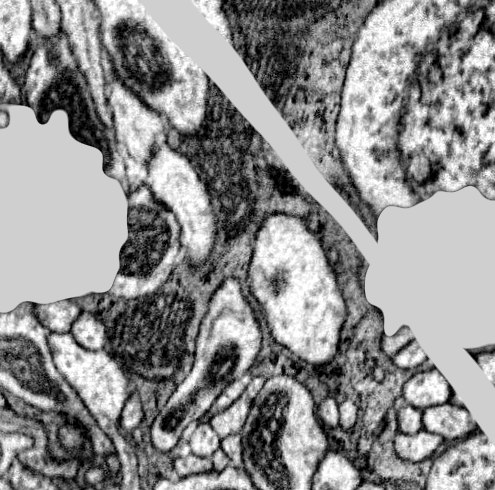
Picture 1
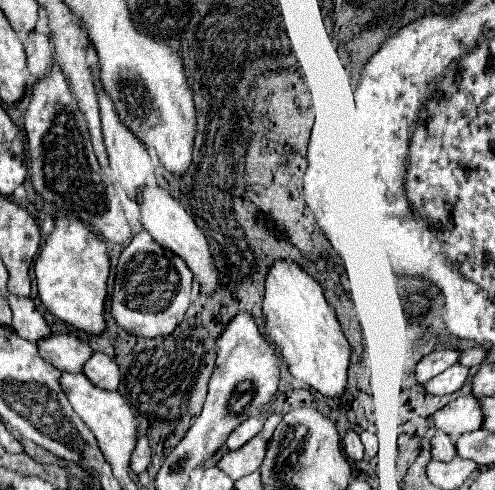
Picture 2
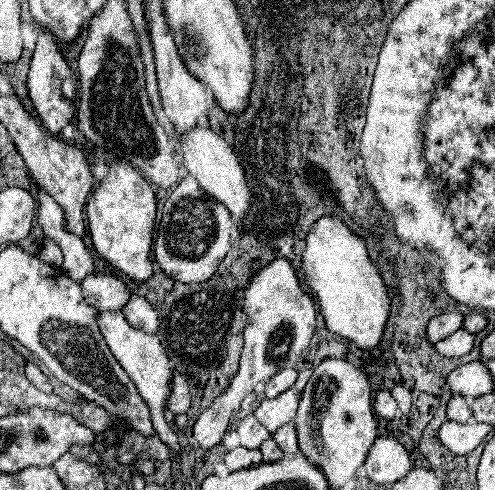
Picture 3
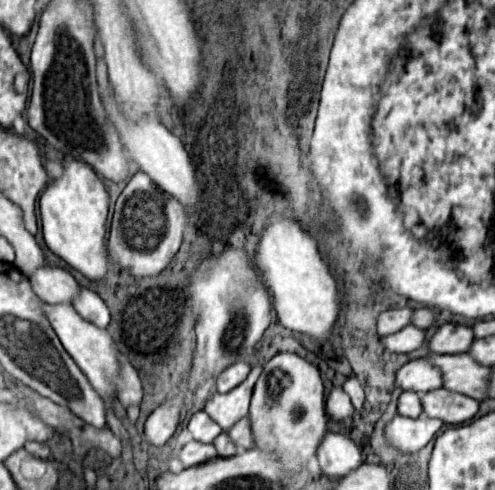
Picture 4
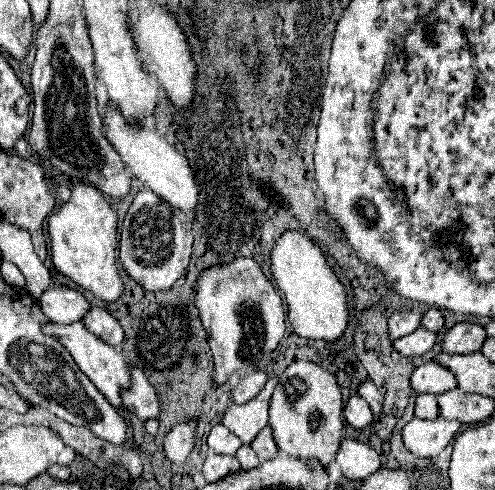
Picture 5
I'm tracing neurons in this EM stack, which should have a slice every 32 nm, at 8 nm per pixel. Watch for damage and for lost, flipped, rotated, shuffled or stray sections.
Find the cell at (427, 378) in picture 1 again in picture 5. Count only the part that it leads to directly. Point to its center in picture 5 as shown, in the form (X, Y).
(432, 379)

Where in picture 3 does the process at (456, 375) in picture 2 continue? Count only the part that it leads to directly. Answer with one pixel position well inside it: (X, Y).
(460, 344)

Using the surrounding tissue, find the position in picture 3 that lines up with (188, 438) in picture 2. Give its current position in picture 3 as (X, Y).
(229, 385)

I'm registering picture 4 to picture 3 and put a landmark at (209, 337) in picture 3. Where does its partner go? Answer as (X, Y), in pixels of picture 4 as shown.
(161, 333)

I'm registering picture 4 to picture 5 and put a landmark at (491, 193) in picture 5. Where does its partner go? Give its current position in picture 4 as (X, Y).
(484, 195)

